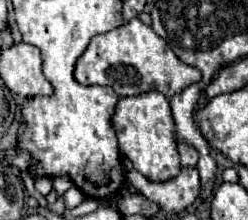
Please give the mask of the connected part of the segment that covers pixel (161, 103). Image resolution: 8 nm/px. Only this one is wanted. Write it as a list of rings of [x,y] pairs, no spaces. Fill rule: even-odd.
[[[151,90],[131,98],[119,98],[111,122],[123,156],[129,158],[133,168],[141,172],[145,178],[153,182],[167,182],[181,172],[177,144],[175,144],[175,122],[167,98],[161,92]]]

